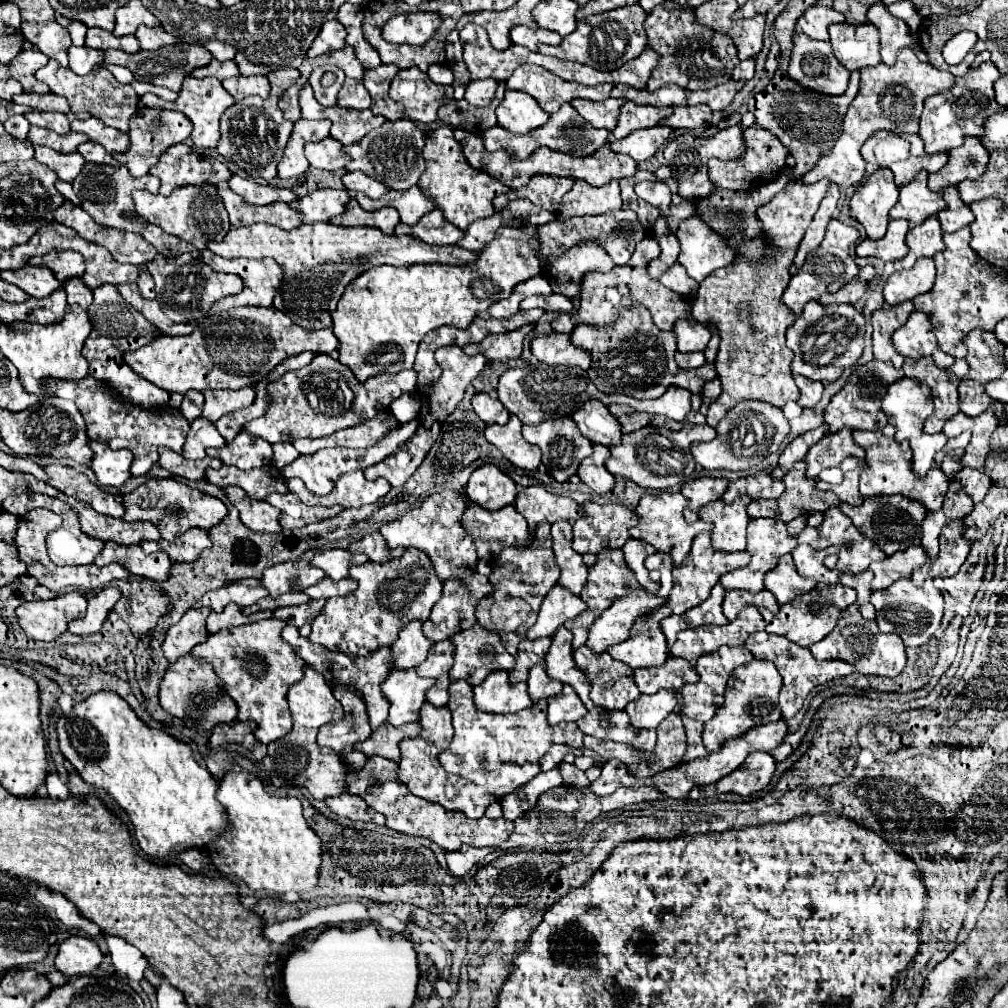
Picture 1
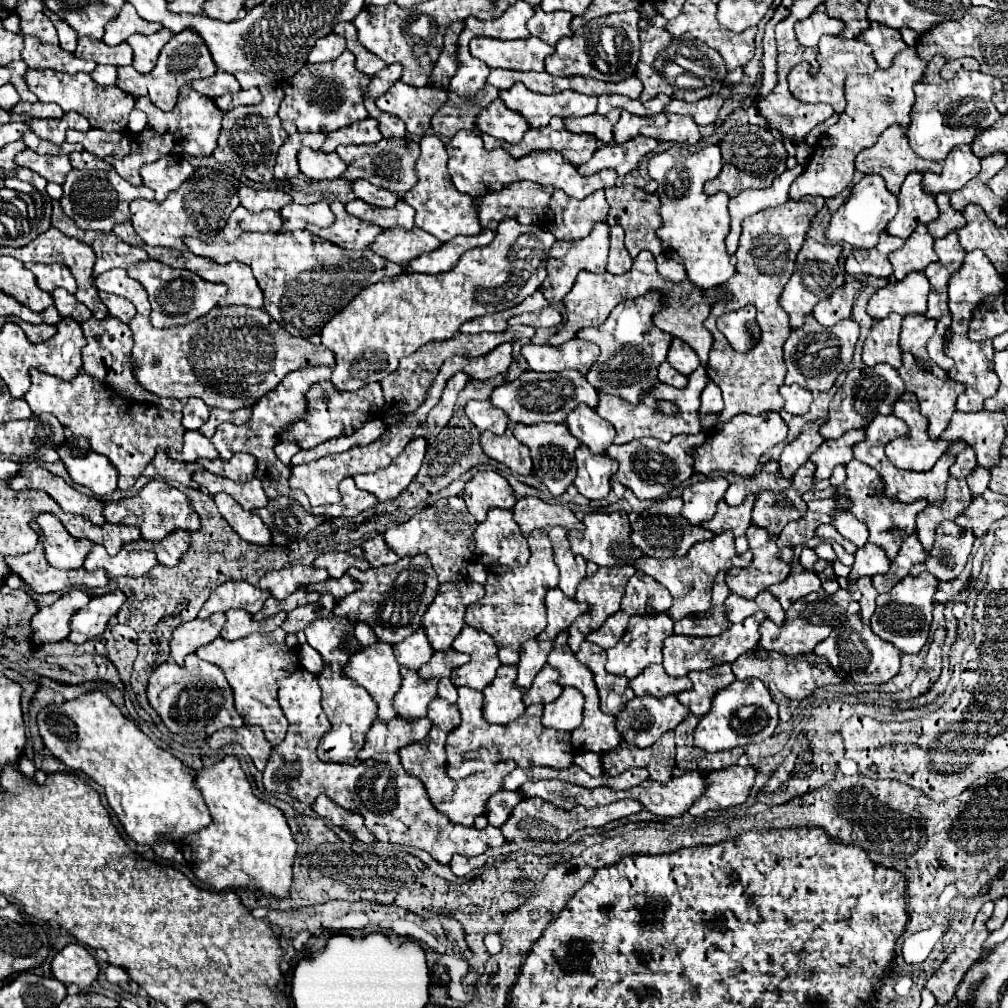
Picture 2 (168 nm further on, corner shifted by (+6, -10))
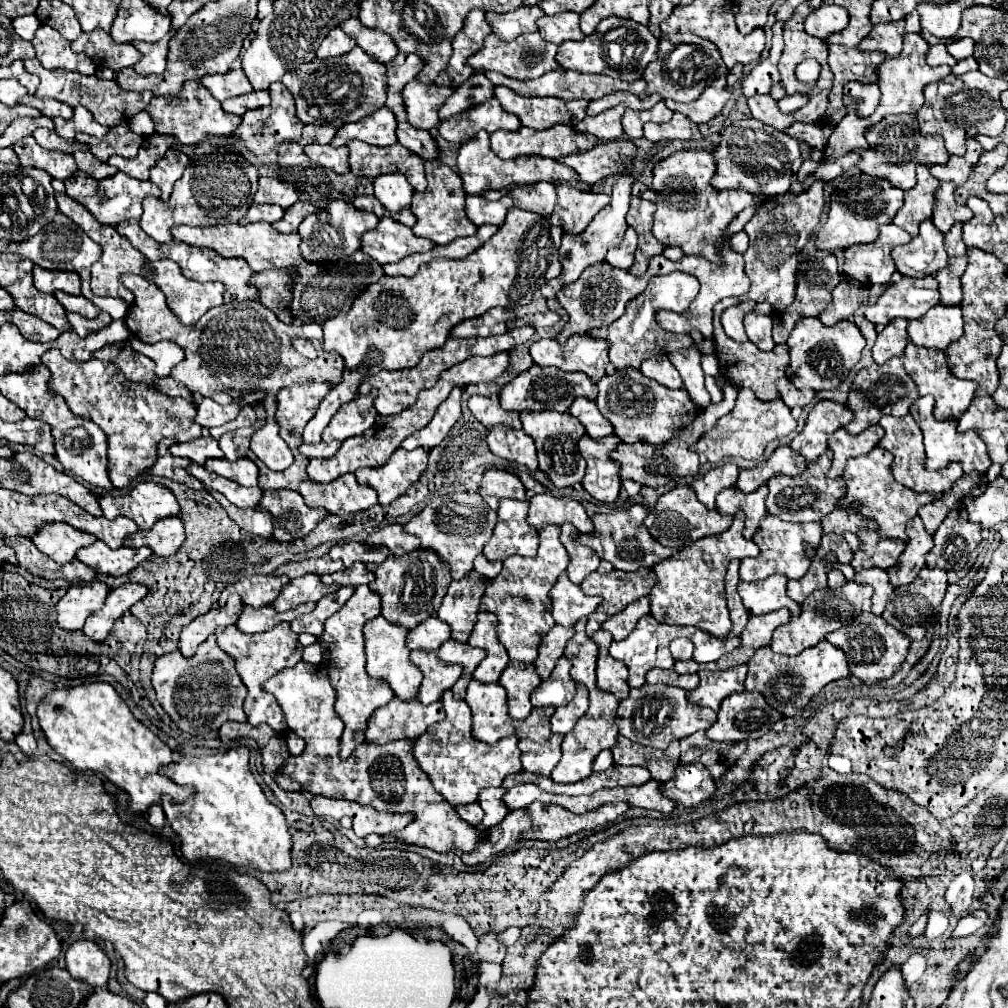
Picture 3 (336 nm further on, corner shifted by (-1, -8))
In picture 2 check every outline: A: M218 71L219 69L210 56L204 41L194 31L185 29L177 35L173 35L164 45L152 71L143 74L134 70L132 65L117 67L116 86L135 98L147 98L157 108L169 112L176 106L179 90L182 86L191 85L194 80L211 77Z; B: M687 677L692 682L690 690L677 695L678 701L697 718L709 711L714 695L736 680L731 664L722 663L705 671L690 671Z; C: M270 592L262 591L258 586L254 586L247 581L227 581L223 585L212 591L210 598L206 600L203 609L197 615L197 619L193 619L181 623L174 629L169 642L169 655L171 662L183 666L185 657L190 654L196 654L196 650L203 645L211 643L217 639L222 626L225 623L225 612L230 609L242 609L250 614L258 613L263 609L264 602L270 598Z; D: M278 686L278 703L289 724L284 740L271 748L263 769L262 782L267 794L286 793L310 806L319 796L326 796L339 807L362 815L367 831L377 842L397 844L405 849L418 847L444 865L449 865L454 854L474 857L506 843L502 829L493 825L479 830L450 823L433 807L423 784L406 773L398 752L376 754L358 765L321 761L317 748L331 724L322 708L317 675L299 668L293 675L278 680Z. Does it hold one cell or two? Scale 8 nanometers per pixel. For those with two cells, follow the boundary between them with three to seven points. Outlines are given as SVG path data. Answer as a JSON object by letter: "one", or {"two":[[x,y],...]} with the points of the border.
{"A":"one","B":"one","C":{"two":[[224,613],[221,611],[213,612],[209,616],[197,618]]},"D":"one"}

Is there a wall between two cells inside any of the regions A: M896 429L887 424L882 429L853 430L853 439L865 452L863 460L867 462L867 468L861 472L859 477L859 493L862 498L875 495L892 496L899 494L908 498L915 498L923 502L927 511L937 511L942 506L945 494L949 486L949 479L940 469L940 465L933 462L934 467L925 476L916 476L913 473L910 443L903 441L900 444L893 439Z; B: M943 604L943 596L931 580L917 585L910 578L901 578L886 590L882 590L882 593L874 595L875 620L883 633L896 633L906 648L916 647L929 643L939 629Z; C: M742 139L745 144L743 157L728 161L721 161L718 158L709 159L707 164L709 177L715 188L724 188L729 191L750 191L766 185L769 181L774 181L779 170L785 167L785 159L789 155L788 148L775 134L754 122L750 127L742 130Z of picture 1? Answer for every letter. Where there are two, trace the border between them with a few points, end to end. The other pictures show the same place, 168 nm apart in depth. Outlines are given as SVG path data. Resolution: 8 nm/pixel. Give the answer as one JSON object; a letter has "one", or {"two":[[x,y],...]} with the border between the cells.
{"A":"one","B":"one","C":"one"}

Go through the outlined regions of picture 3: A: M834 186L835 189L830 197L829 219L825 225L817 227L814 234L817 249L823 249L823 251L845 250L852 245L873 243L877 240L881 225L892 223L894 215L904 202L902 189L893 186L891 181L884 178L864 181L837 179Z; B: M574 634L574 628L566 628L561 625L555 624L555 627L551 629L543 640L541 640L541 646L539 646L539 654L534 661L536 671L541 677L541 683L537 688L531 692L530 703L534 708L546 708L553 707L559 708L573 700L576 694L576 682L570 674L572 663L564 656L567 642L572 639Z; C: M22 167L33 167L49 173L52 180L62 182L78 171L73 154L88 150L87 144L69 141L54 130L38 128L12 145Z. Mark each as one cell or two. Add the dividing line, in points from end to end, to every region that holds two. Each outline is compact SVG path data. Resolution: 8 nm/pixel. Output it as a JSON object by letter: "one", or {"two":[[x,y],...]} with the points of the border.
{"A":"one","B":{"two":[[563,656],[557,660],[551,672],[542,680]]},"C":{"two":[[32,135],[40,146],[72,154]]}}

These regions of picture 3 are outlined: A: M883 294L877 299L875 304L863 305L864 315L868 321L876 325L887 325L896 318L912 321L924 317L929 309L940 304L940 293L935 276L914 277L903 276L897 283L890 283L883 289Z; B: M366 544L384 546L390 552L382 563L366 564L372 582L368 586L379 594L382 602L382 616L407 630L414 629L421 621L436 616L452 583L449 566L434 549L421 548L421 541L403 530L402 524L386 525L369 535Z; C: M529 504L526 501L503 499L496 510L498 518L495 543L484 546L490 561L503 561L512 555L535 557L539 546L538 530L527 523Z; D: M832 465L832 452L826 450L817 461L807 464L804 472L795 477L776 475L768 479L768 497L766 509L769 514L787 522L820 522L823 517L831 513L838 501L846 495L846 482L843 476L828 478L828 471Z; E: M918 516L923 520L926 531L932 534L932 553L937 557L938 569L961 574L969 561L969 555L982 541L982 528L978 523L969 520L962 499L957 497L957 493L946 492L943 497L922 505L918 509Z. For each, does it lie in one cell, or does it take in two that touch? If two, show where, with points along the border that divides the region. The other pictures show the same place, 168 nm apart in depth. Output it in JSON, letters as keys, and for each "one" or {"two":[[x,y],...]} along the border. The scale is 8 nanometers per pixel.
{"A":"one","B":{"two":[[420,548],[399,555],[390,554]]},"C":"one","D":"one","E":{"two":[[960,499],[945,517],[932,534]]}}

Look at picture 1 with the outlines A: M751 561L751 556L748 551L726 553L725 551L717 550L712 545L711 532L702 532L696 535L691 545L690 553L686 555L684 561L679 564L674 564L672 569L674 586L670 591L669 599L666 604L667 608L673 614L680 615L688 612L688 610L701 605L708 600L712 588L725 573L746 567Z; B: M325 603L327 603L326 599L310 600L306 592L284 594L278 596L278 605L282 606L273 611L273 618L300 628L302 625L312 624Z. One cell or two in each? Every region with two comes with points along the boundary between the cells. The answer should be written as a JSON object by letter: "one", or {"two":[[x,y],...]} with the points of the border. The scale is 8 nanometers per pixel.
{"A":"one","B":{"two":[[309,600],[297,605],[282,606]]}}

